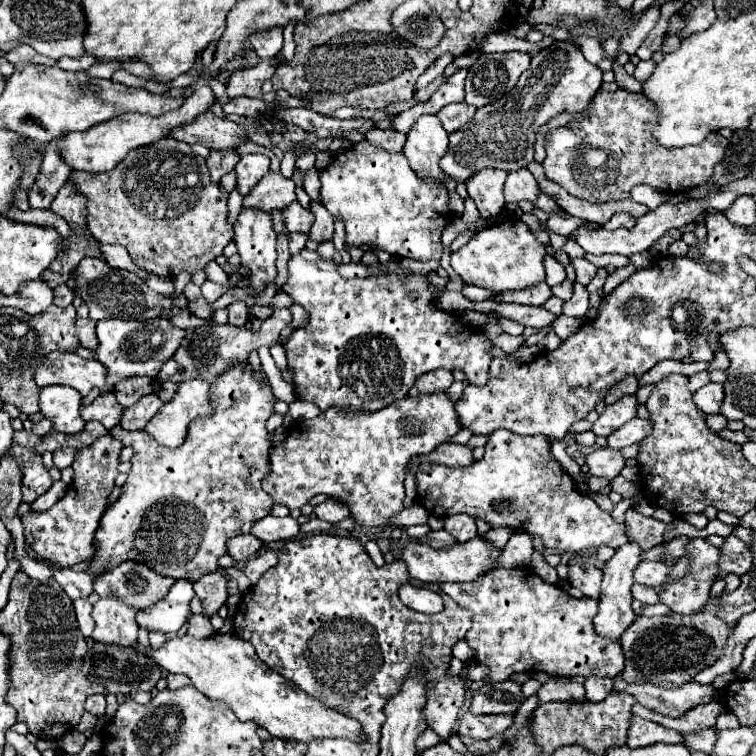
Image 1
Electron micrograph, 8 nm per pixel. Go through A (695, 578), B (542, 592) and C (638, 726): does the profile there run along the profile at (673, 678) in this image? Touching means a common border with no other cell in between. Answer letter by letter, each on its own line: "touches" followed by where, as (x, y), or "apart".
A: touches (693, 613)
B: touches (623, 656)
C: apart

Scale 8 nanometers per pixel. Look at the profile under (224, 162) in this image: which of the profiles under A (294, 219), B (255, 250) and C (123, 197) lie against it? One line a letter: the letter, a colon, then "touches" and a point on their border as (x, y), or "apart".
A: apart
B: apart
C: touches (209, 174)

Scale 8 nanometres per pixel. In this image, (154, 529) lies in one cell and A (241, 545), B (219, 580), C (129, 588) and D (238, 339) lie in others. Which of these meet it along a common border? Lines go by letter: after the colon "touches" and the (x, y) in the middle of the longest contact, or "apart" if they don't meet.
A: touches (231, 537)
B: touches (205, 574)
C: touches (140, 563)
D: touches (228, 370)

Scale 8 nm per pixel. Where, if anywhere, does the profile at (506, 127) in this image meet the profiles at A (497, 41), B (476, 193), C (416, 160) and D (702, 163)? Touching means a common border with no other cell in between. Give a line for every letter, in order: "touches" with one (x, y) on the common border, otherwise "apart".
A: touches (541, 50)
B: touches (486, 168)
C: touches (443, 156)
D: touches (591, 100)

